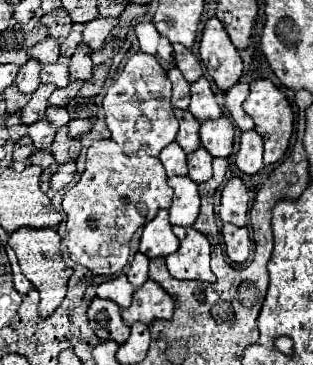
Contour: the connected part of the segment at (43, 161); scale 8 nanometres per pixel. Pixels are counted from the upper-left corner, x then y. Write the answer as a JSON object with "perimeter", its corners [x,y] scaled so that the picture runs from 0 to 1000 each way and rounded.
{"perimeter":[[[144,408],[144,414],[112,414],[112,419],[93,430],[93,441],[112,447],[112,452],[125,452],[125,458],[137,458],[137,463],[150,463],[150,458],[163,458],[163,452],[176,447],[176,430],[163,425],[157,408]]]}

